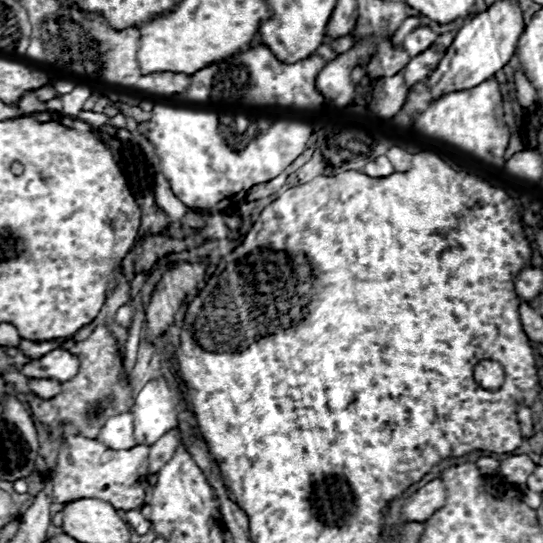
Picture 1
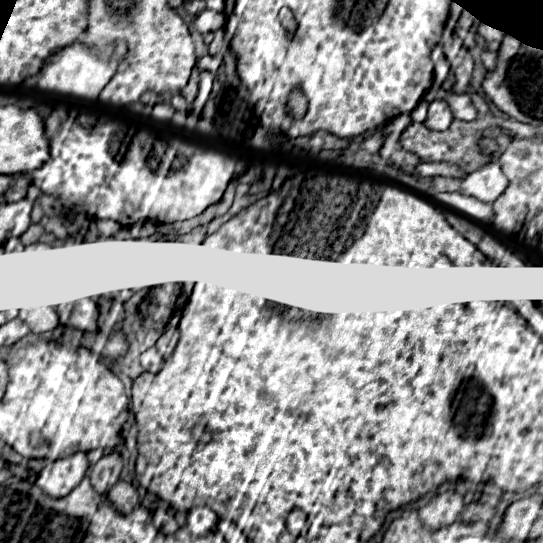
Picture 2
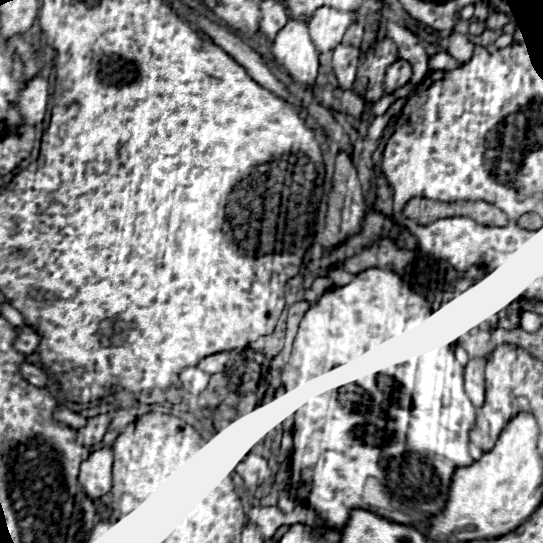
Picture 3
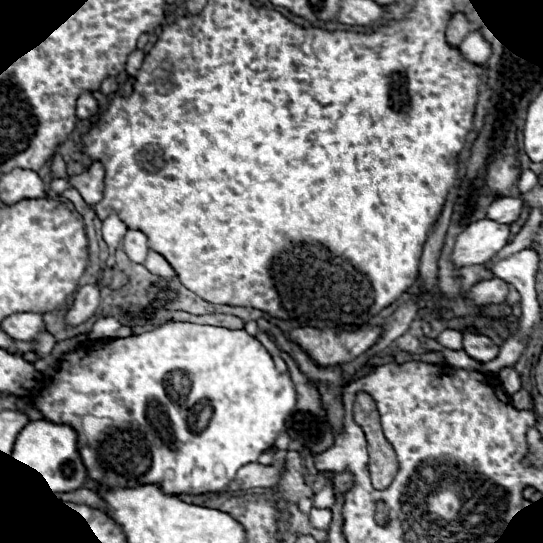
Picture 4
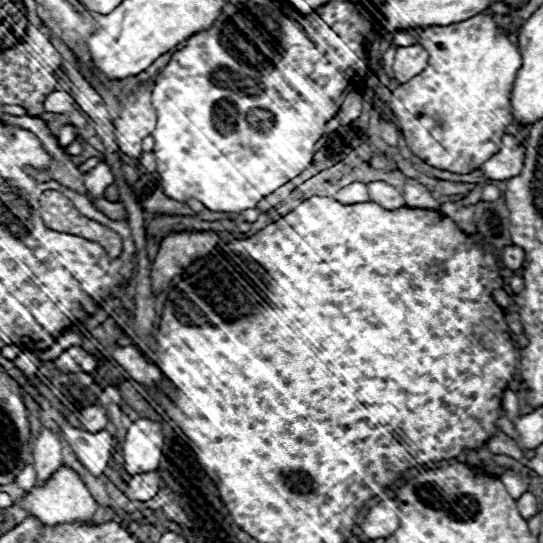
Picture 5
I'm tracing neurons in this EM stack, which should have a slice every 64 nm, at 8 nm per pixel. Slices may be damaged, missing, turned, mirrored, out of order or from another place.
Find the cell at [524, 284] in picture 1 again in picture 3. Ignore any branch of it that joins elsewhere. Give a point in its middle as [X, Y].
[26, 340]

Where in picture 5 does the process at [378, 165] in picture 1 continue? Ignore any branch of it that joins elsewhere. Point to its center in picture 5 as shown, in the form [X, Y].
[355, 194]

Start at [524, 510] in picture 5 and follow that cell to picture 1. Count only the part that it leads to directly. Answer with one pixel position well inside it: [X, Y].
[541, 480]

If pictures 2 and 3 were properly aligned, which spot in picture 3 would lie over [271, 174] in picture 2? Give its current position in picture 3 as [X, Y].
[314, 259]

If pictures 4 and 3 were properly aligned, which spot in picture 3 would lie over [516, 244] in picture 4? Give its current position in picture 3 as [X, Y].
[309, 13]

